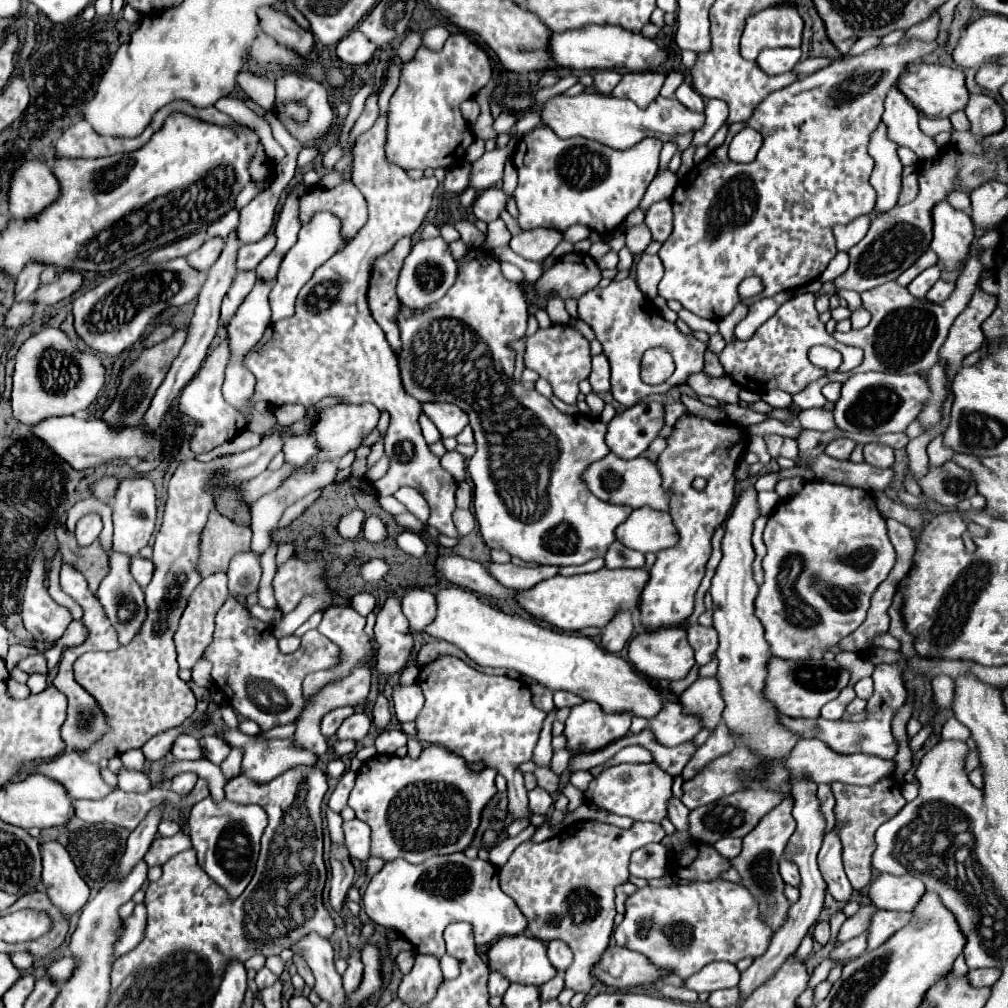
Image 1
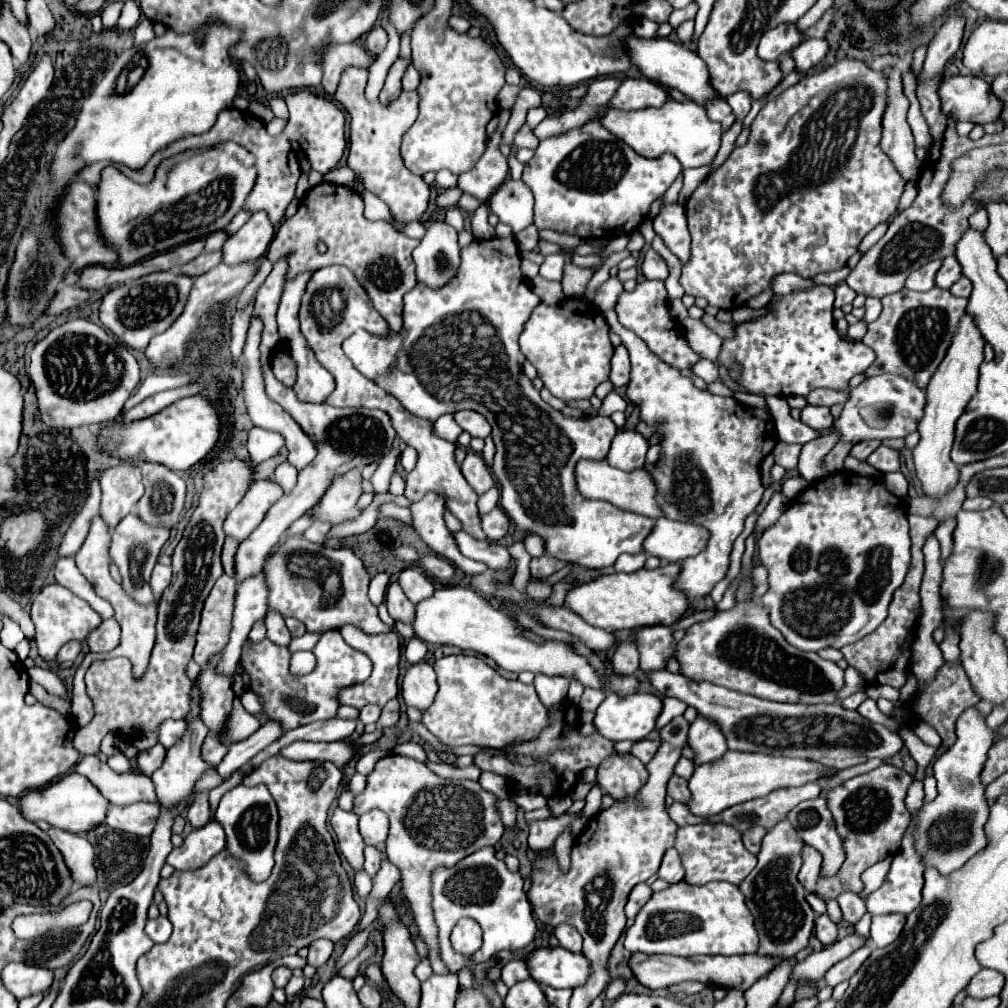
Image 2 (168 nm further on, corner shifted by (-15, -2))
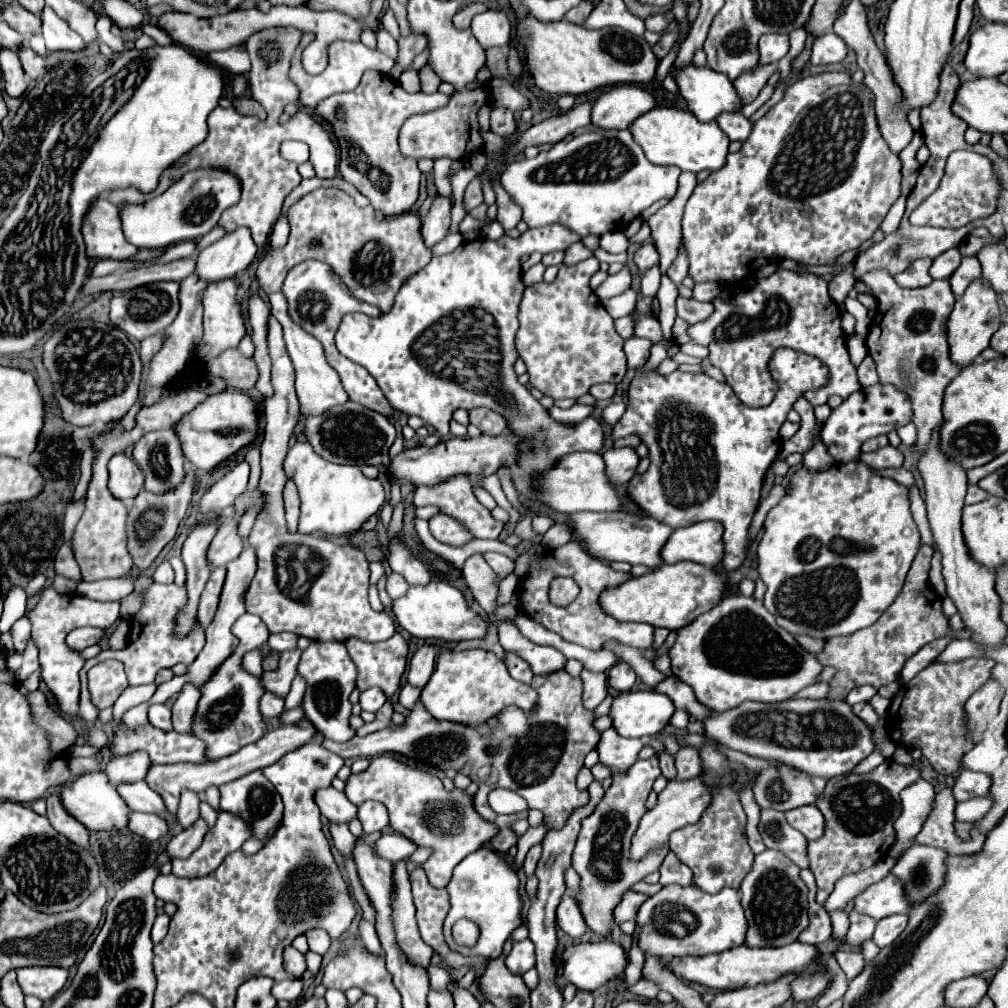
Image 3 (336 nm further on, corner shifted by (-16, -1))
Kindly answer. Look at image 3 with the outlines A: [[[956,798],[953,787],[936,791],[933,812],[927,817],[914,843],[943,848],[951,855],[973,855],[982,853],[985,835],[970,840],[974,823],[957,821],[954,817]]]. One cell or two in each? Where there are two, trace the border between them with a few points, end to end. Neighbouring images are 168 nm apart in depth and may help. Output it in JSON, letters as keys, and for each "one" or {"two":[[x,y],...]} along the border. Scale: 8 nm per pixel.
{"A":{"two":[[955,819],[952,823],[953,831],[963,841],[969,840]]}}

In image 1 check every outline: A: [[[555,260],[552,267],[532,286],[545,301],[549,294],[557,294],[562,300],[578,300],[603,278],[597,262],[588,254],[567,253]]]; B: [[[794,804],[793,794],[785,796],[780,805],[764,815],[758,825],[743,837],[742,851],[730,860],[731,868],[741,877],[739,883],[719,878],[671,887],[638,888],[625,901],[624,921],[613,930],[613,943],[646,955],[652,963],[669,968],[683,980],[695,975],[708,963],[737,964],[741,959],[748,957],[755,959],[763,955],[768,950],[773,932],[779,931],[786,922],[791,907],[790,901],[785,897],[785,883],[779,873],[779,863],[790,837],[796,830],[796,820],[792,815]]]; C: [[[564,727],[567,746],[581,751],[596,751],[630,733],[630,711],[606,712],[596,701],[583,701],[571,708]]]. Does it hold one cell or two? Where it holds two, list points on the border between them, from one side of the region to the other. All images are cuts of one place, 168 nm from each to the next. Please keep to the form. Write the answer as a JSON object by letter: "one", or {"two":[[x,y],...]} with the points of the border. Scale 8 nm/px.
{"A":"one","B":{"two":[[738,883],[756,902],[758,917],[772,932]]},"C":"one"}

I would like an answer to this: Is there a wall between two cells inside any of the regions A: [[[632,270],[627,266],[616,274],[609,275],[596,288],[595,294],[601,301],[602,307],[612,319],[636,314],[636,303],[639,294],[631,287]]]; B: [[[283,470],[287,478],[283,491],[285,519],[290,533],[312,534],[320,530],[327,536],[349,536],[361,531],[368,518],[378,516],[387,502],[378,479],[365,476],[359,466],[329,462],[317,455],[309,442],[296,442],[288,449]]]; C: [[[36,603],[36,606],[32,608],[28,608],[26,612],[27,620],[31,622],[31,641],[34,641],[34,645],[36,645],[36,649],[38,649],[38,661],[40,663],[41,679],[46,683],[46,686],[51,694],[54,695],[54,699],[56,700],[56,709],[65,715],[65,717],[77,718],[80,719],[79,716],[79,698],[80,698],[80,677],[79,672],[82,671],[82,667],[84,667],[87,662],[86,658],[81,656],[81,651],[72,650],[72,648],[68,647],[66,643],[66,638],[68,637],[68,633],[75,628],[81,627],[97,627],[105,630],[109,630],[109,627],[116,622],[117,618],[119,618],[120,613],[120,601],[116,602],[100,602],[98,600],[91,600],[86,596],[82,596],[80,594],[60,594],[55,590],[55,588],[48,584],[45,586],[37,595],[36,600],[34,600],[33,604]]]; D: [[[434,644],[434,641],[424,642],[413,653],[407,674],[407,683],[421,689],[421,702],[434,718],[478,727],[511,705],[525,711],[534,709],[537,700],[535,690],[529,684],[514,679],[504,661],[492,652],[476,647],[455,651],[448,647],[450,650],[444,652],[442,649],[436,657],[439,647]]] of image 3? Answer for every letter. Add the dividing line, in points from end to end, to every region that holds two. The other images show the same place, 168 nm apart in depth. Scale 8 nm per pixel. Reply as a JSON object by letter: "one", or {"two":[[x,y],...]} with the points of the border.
{"A":{"two":[[631,287],[616,295],[601,301]]},"B":{"two":[[287,480],[290,479],[293,482],[299,499],[299,530]]},"C":"one","D":{"two":[[437,657],[434,660],[431,675],[421,689]]}}

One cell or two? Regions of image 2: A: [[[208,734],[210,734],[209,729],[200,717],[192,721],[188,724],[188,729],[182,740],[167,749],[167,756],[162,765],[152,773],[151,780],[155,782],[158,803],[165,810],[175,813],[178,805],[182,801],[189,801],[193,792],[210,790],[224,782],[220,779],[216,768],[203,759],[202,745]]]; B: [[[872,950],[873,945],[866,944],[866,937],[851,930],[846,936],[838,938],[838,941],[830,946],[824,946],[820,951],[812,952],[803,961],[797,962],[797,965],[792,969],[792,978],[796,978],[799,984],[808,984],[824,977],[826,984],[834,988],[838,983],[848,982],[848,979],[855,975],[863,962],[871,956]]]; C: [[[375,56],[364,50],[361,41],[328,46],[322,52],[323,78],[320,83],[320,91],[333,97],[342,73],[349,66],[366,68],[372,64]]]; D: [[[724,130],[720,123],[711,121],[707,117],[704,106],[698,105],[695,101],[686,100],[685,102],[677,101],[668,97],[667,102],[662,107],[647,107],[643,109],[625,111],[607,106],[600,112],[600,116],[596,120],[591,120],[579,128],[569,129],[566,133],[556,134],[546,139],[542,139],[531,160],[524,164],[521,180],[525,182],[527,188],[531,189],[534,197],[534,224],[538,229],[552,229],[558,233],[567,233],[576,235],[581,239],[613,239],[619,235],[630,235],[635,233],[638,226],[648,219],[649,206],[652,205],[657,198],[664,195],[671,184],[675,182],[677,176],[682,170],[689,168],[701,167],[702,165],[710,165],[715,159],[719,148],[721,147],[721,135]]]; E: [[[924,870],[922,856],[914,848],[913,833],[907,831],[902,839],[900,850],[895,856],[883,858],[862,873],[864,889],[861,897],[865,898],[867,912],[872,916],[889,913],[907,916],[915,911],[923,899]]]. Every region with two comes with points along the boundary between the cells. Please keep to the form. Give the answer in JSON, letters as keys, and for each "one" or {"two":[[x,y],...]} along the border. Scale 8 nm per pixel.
{"A":{"two":[[214,768],[211,768],[194,785],[194,791]]},"B":{"two":[[865,944],[835,962],[824,973],[824,976]]},"C":"one","D":{"two":[[595,121],[643,156],[658,157],[664,152],[670,152],[682,169]]},"E":{"two":[[892,856],[883,882],[866,898]]}}

